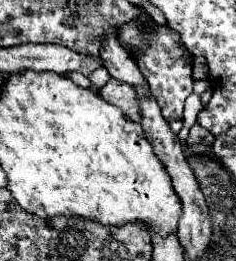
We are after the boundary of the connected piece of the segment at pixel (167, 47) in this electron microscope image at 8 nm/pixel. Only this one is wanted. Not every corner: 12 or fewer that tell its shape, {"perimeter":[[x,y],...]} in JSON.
{"perimeter":[[150,24],[136,64],[162,116],[182,120],[192,64],[180,36]]}

